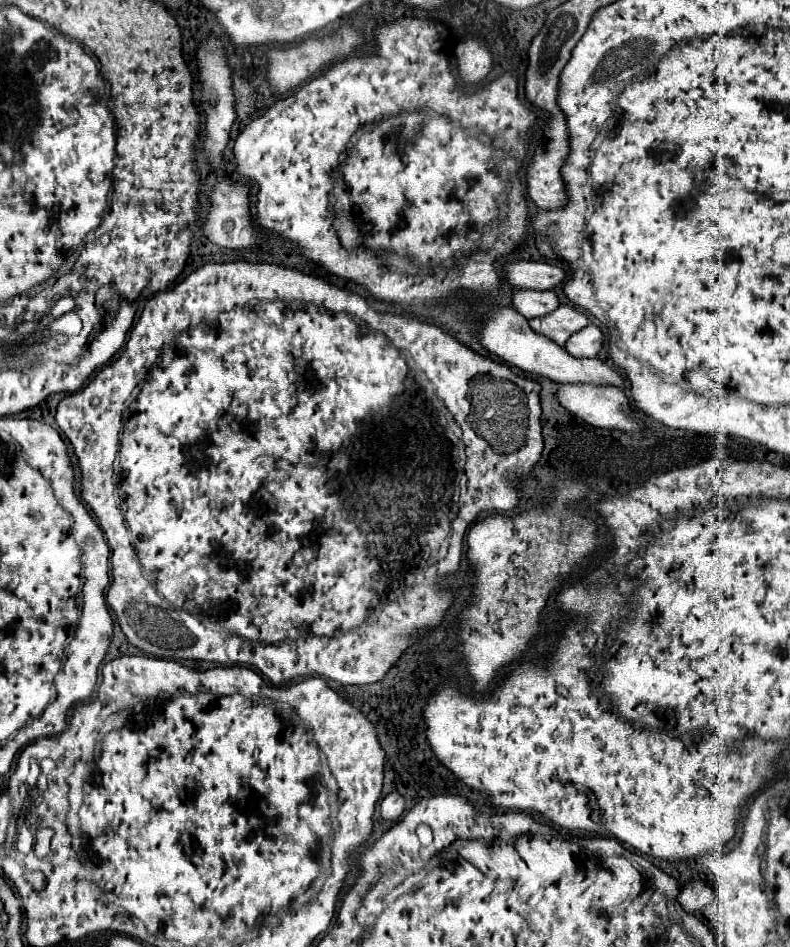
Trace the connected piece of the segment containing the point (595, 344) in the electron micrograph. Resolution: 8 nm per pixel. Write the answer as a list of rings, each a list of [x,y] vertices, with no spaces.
[[[587,325],[581,331],[577,331],[577,335],[569,337],[569,341],[565,343],[565,351],[569,351],[569,355],[573,357],[597,357],[601,343],[603,333],[599,331],[599,327]]]

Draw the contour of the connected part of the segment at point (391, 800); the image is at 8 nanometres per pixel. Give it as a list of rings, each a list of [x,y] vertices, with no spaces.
[[[389,793],[381,801],[381,817],[387,821],[397,821],[405,813],[405,799],[399,793]]]

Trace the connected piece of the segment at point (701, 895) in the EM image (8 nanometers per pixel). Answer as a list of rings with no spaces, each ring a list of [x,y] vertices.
[[[691,881],[681,893],[679,893],[679,903],[687,913],[701,913],[711,901],[713,901],[715,893],[709,885],[705,885],[703,881]]]

